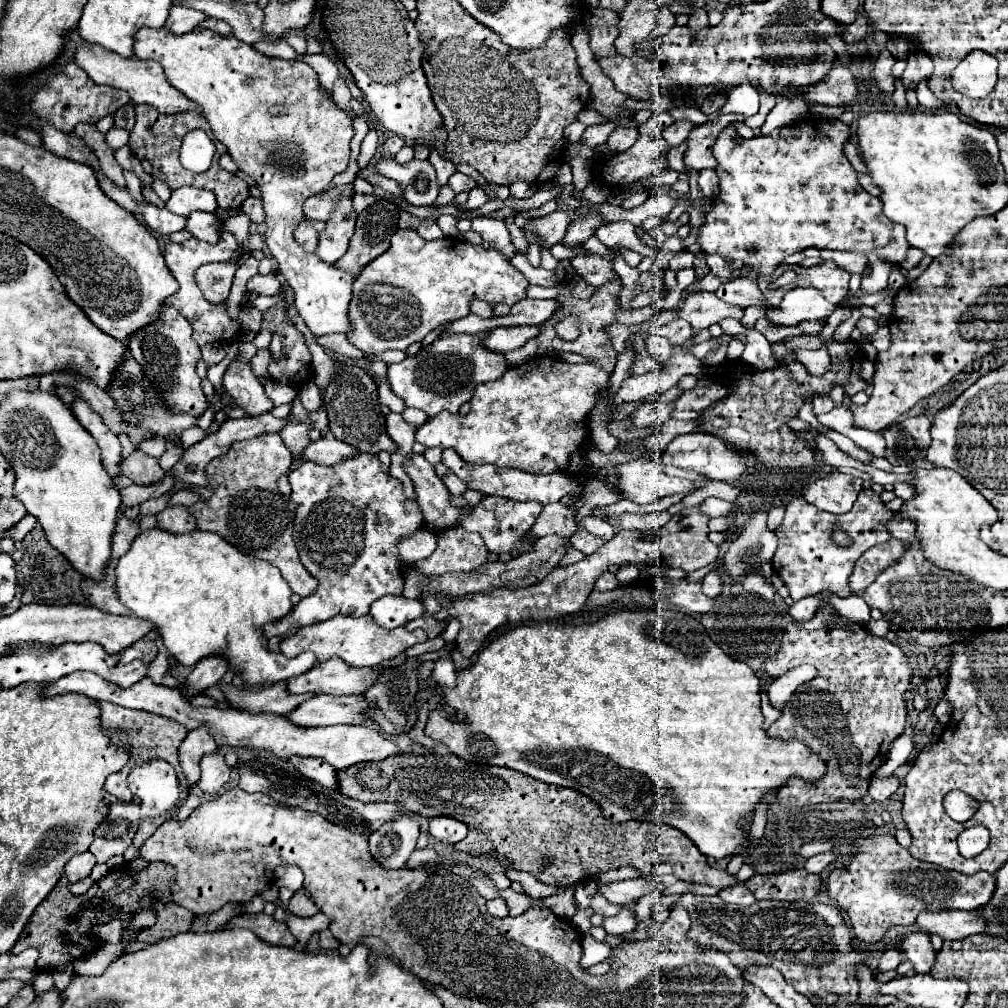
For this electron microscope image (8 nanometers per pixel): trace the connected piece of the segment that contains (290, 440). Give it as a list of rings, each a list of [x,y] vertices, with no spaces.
[[[291,406],[291,412],[287,416],[287,424],[279,430],[279,436],[291,450],[293,458],[301,458],[301,450],[309,444],[309,432],[313,428],[313,420],[309,412],[303,406]]]

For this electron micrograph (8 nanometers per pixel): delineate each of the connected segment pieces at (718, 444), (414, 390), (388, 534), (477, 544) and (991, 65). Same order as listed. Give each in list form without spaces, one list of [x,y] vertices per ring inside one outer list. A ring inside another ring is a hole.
[[[691,432],[691,434],[677,436],[657,460],[663,466],[677,466],[677,468],[695,470],[697,474],[703,474],[711,480],[735,480],[745,470],[745,464],[741,460],[739,452],[733,452],[731,448],[727,448],[727,444],[723,440],[719,440],[717,436],[707,434],[707,432]]]
[[[459,334],[435,340],[431,346],[421,348],[415,356],[405,358],[399,364],[387,366],[387,380],[393,392],[405,402],[405,406],[419,408],[427,416],[437,416],[443,410],[459,412],[463,402],[473,398],[475,386],[497,380],[507,370],[507,360],[503,354],[487,352],[481,346],[485,334]]]
[[[357,452],[335,466],[307,462],[289,472],[291,500],[297,504],[293,538],[303,566],[317,578],[317,590],[301,598],[279,622],[261,630],[265,638],[281,636],[293,626],[309,626],[337,614],[363,616],[369,606],[387,594],[401,594],[405,574],[399,566],[399,538],[423,528],[423,514],[417,500],[409,500],[401,480],[385,474],[377,454]],[[353,516],[353,520],[351,520]]]
[[[461,526],[439,532],[437,550],[423,562],[415,564],[415,570],[427,576],[441,576],[447,572],[473,572],[487,562],[487,548],[477,534],[467,532]]]
[[[981,50],[969,53],[955,68],[951,84],[969,98],[985,98],[997,82],[997,60]]]

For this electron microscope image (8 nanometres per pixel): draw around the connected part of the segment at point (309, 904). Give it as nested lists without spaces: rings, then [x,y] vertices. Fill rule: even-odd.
[[[301,888],[289,900],[289,912],[295,916],[301,916],[301,918],[309,918],[309,916],[315,916],[319,912],[319,908],[315,906],[309,892],[305,888]]]

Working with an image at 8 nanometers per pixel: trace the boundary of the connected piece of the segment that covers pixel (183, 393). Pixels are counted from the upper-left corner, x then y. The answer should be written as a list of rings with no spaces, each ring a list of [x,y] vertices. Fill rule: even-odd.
[[[161,306],[157,322],[131,334],[127,338],[127,348],[131,356],[141,364],[145,376],[161,392],[169,408],[195,416],[201,416],[205,412],[207,398],[201,390],[201,378],[195,372],[195,364],[201,358],[201,350],[199,344],[191,338],[191,324],[175,308]]]

